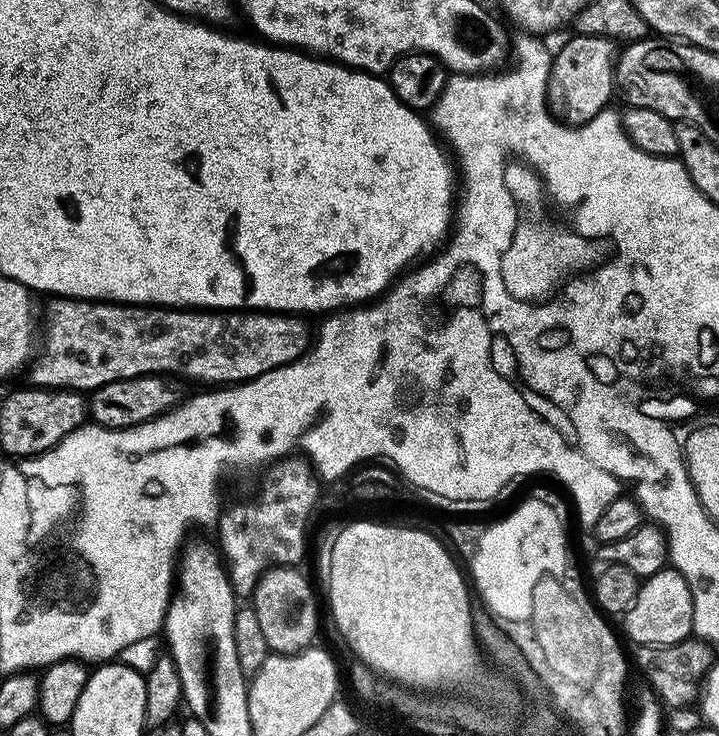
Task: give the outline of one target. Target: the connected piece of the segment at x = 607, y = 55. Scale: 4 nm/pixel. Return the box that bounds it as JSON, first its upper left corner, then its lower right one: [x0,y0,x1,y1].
[548,35,618,128]

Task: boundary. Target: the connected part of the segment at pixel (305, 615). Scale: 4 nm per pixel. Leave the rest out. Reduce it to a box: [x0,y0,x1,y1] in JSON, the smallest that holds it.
[254,566,320,656]

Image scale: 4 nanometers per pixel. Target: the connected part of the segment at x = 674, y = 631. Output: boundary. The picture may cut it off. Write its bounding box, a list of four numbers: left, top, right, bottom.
[626,570,696,648]

